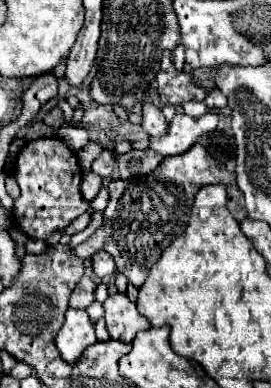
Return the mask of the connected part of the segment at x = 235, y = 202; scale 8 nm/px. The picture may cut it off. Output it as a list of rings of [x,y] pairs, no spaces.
[[[196,143],[186,151],[186,155],[166,157],[164,163],[150,175],[136,177],[136,179],[112,179],[108,183],[110,201],[104,209],[104,223],[94,231],[88,245],[96,245],[98,249],[86,249],[86,241],[72,249],[72,253],[80,259],[90,257],[98,251],[108,251],[122,275],[134,285],[140,287],[152,263],[160,259],[162,251],[184,233],[184,227],[188,225],[190,211],[194,205],[194,195],[202,185],[222,183],[228,191],[228,209],[236,221],[242,221],[246,217],[244,207],[244,195],[236,185],[236,175],[230,173],[222,163],[214,161],[208,151]]]

